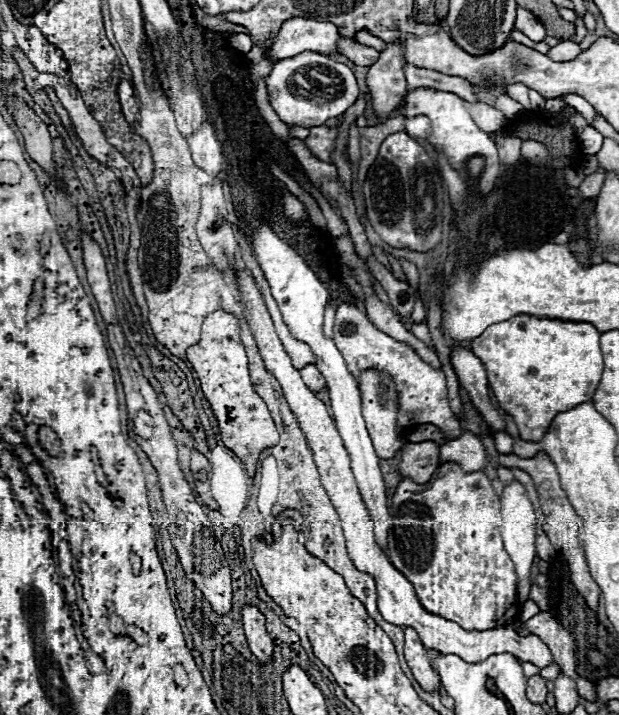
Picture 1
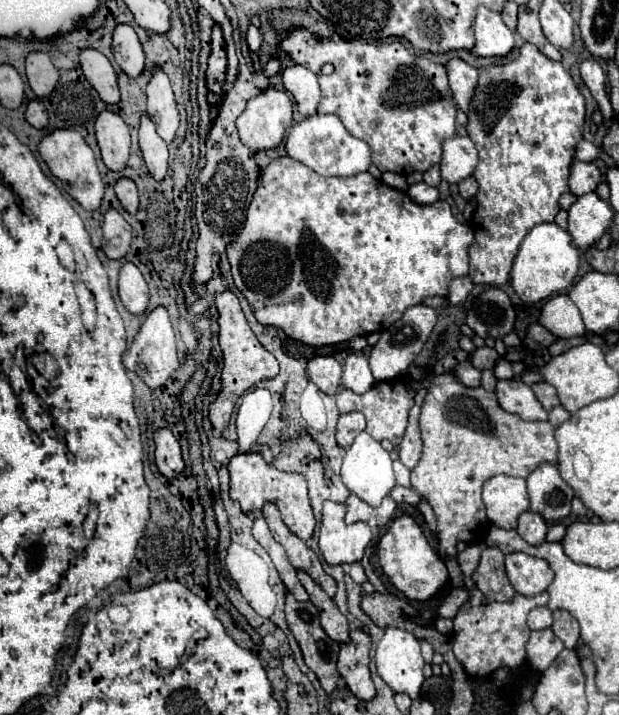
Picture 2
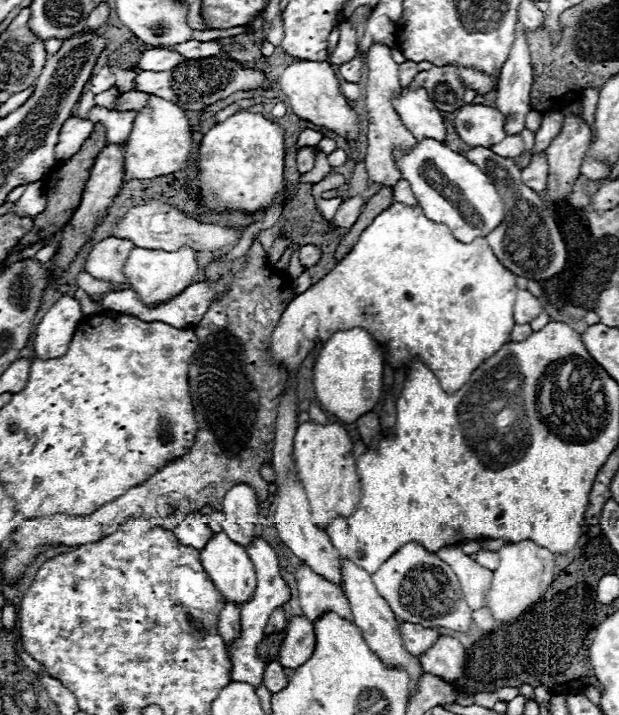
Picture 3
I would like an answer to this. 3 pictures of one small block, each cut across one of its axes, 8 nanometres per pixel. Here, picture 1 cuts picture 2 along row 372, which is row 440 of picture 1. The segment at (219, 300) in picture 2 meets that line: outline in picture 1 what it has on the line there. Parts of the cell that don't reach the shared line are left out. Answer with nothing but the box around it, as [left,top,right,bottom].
[188,310,278,476]

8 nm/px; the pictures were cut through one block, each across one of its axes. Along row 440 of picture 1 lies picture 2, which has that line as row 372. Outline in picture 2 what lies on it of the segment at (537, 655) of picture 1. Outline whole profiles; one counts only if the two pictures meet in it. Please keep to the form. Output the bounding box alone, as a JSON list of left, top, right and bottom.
[308,356,342,394]

